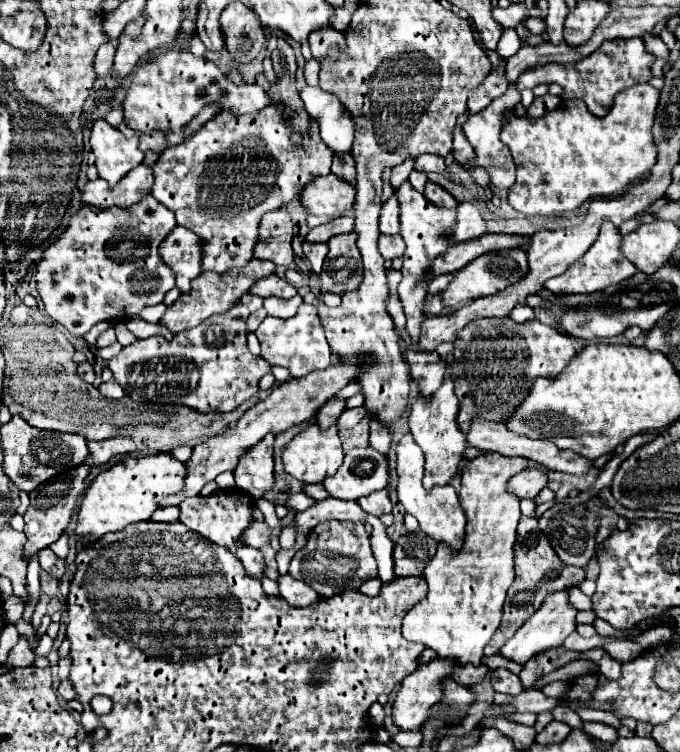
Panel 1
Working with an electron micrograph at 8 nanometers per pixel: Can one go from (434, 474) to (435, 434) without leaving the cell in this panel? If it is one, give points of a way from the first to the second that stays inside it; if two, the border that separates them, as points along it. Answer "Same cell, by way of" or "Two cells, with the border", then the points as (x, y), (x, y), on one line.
Same cell, by way of (435, 454)

